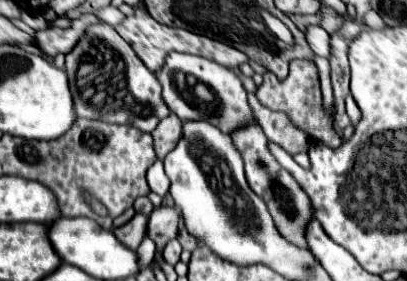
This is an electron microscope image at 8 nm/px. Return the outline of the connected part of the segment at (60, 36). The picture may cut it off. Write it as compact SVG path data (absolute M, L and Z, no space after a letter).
M81 16L79 20L73 20L71 28L47 28L37 32L37 46L41 50L45 50L49 56L57 56L57 50L67 54L69 50L73 50L73 44L77 44L81 40L81 36L85 34L85 30L91 24L101 22L95 16Z

